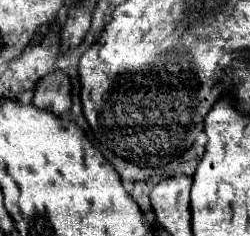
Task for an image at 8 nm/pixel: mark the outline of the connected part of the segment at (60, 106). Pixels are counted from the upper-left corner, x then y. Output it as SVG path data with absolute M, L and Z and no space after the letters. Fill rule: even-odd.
M52 71L44 75L34 89L34 99L32 103L38 109L50 111L54 115L62 115L64 111L70 109L70 79L62 71Z

